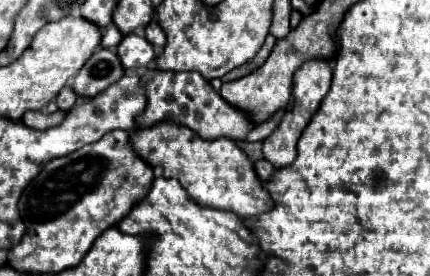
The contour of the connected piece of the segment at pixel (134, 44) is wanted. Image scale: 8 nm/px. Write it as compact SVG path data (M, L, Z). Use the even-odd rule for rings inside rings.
M138 34L124 36L122 42L118 44L118 54L126 68L144 68L156 60L156 52L152 44Z

